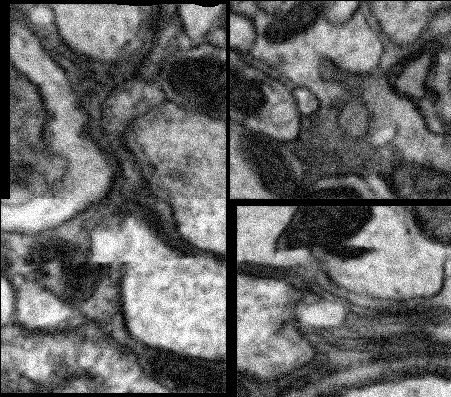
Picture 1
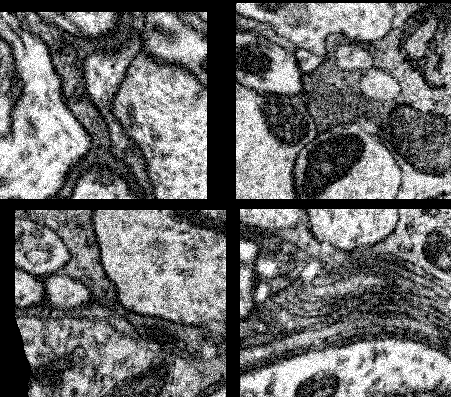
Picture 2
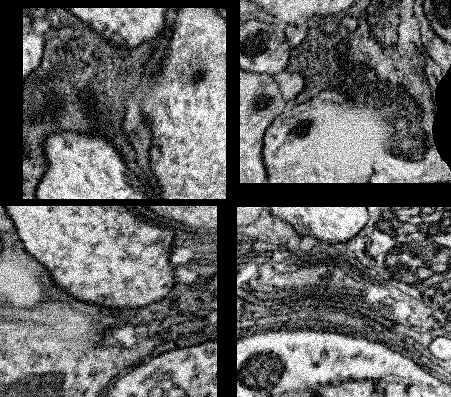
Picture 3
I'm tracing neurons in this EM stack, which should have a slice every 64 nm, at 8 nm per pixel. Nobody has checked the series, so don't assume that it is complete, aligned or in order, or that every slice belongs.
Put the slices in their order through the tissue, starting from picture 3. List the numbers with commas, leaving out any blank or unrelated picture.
3, 2, 1

